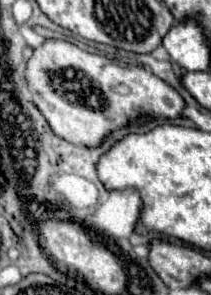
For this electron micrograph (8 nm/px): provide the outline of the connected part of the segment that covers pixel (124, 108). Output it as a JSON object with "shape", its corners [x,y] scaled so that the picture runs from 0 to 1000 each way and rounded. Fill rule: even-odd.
{"shape":[[[242,132],[175,159],[128,200],[118,268],[242,437],[355,492],[469,498],[517,451],[602,431],[630,403],[839,403],[877,376],[848,308],[706,234],[412,180],[318,139]]]}

